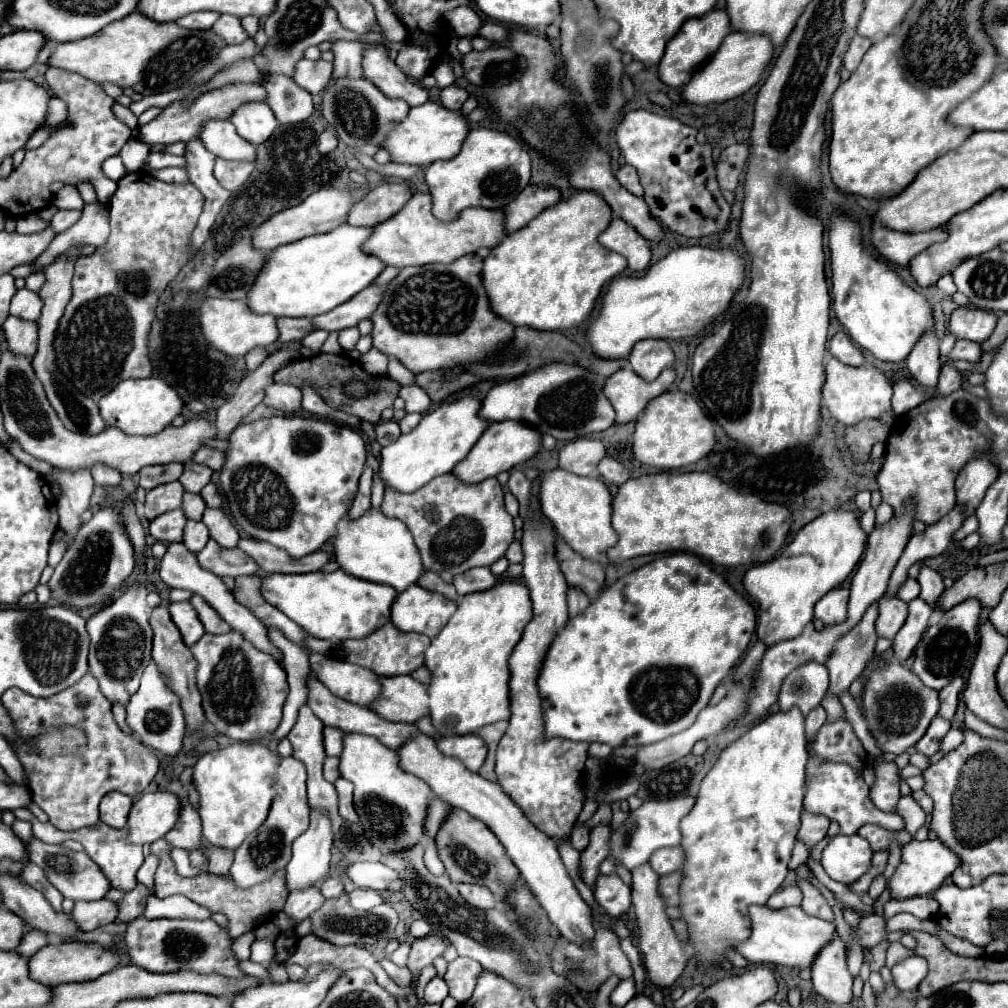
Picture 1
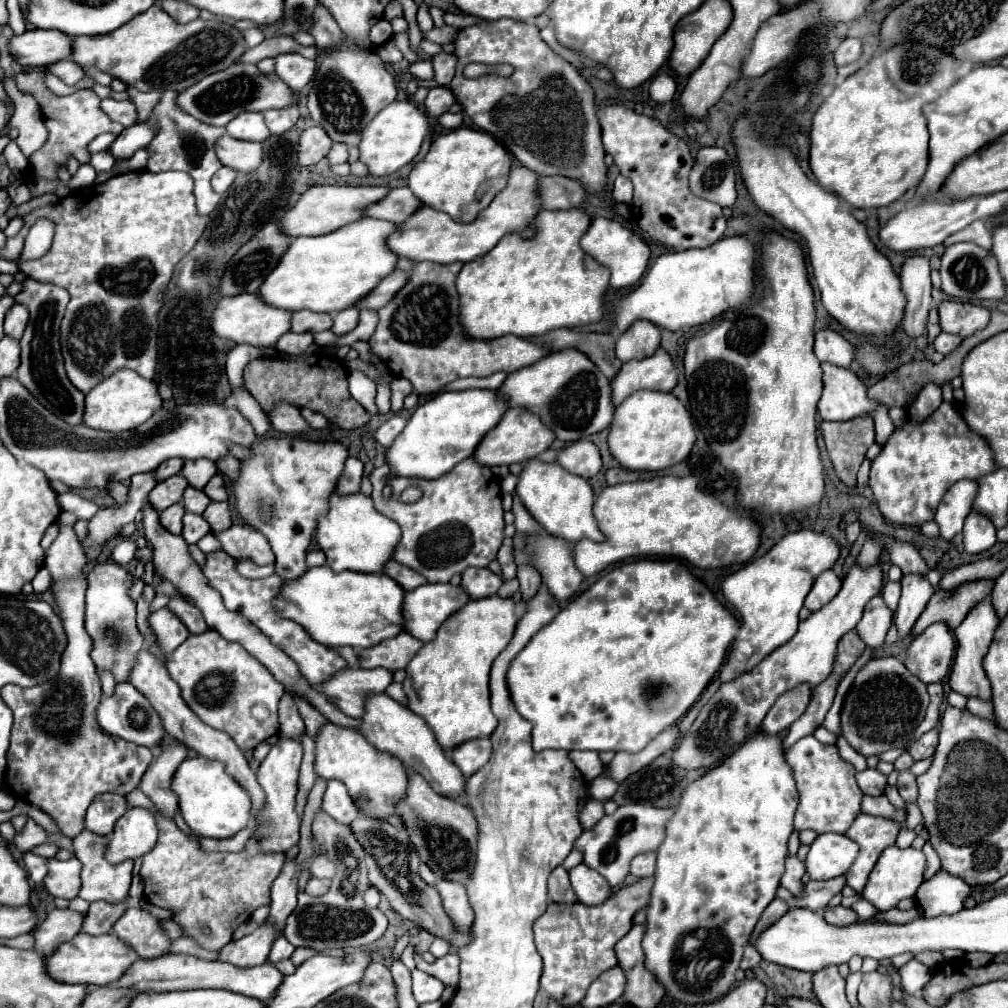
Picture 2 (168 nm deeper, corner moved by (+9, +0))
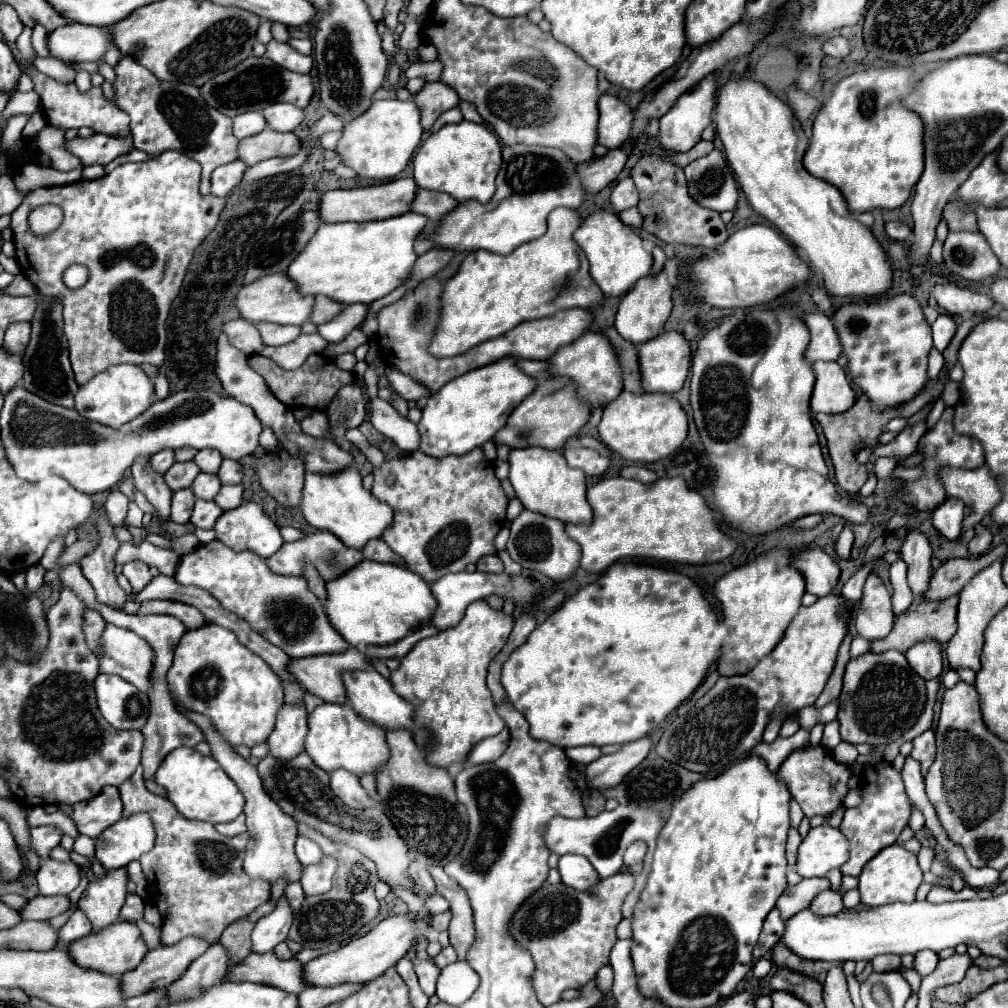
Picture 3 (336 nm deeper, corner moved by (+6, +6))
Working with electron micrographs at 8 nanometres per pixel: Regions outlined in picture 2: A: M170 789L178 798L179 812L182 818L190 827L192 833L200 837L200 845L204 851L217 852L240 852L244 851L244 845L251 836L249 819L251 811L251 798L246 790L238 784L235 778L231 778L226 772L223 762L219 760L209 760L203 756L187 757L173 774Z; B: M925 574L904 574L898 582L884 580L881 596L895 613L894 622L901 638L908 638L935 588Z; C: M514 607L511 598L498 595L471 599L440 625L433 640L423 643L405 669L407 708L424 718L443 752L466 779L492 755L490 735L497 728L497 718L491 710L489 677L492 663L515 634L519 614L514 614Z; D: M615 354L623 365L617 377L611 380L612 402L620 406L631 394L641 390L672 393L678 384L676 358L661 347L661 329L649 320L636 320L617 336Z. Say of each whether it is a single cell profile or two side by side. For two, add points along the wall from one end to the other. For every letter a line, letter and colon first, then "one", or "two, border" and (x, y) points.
A: two, border (248, 827), (242, 827), (230, 837), (202, 836), (200, 838)
B: two, border (900, 581), (900, 596), (895, 612)
C: two, border (489, 737), (478, 737), (464, 741), (448, 756)
D: two, border (660, 347), (649, 356), (641, 359), (632, 358), (623, 363)

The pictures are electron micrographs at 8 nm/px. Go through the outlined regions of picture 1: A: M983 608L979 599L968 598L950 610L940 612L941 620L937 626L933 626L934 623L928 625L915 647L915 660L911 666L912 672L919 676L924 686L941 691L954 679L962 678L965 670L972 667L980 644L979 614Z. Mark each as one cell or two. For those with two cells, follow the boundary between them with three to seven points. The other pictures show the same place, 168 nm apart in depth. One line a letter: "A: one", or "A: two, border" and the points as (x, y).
A: one

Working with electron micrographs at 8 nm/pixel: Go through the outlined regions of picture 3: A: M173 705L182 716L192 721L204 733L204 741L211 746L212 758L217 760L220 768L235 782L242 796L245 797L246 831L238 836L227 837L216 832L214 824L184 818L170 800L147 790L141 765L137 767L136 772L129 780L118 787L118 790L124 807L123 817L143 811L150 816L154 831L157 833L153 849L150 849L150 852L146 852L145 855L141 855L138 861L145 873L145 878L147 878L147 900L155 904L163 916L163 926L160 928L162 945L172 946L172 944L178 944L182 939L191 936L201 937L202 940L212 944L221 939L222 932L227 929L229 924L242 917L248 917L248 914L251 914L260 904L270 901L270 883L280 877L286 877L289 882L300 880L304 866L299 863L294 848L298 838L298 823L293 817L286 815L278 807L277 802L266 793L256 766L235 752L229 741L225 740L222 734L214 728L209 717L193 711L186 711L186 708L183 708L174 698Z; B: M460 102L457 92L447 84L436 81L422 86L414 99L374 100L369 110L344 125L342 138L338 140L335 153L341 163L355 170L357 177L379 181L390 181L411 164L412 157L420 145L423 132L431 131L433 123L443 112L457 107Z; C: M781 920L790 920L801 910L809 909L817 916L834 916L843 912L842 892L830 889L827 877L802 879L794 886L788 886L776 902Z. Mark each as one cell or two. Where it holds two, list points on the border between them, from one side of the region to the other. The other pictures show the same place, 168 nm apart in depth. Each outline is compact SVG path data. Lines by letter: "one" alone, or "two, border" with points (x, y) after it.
A: two, border (245, 831), (249, 839), (243, 869), (251, 877), (264, 878), (269, 883)
B: two, border (414, 99), (414, 103), (420, 113), (419, 120), (424, 129)
C: two, border (829, 889), (818, 893), (810, 902), (808, 908)

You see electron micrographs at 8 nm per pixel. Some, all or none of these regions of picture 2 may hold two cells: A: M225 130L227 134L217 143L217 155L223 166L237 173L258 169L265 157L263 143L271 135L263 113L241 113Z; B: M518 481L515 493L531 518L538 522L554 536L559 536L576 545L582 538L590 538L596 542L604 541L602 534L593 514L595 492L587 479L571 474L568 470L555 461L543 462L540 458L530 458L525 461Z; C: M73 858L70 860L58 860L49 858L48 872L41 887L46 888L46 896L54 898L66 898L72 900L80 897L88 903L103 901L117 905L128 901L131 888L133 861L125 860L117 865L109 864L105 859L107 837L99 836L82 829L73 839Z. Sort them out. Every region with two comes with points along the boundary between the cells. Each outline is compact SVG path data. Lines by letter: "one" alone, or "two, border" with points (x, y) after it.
A: two, border (227, 134), (237, 139), (255, 140), (262, 143)
B: one
C: two, border (74, 855), (81, 863), (78, 896)

